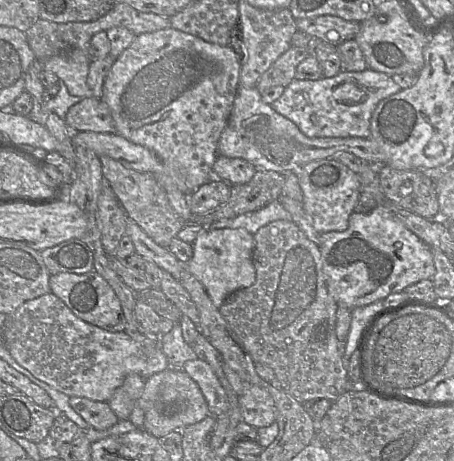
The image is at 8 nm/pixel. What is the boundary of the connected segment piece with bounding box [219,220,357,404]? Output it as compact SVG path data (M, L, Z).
M287 220L273 221L261 227L254 234L254 241L255 246L252 258L256 272L255 283L250 287L238 290L229 295L219 308L219 311L227 324L230 334L232 335L233 339L251 356L254 363L261 363L272 368L276 375L276 385L285 393L295 398L301 404L306 401L319 398L325 398L331 402L336 401L349 388L356 388L357 386L352 386L352 382L348 377L346 363L343 359L343 355L341 355L338 350L338 341L335 332L336 311L338 304L327 288L322 269L322 258L319 246L309 240L304 232L300 230L293 221Z

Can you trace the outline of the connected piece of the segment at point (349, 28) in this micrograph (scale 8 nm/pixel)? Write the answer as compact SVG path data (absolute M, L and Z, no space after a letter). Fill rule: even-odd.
M331 15L296 19L295 21L297 30L307 33L316 41L324 41L333 46L354 39L360 31L359 22L347 21Z

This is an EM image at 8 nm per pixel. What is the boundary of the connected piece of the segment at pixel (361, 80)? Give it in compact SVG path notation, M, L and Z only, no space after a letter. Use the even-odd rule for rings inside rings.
M370 68L361 72L341 71L336 76L318 80L293 79L285 87L283 94L274 101L271 107L287 119L295 123L300 131L309 138L320 137L361 137L371 136L370 120L378 103L383 99L398 93L402 88L394 82L388 74L374 71ZM315 114L318 123L311 121L311 115Z

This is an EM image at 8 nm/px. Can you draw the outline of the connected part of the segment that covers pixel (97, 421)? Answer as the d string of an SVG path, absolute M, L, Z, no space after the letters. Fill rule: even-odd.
M77 396L70 397L69 402L88 425L96 430L106 430L119 421L108 402L98 402Z

